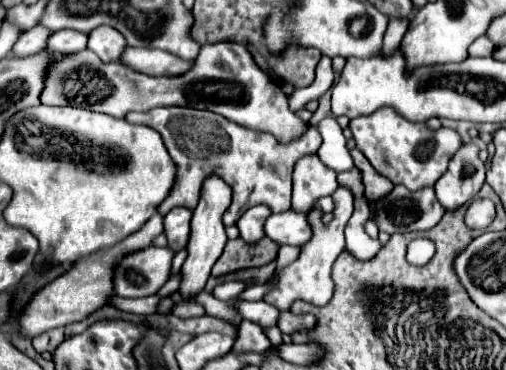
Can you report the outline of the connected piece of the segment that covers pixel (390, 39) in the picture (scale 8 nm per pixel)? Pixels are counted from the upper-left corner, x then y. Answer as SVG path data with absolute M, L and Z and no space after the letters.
M391 18L385 38L383 38L383 54L391 54L393 50L397 50L397 46L401 44L405 32L409 28L409 18Z

